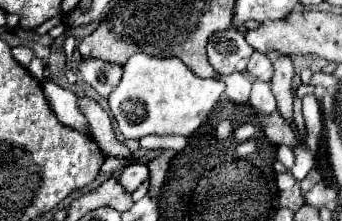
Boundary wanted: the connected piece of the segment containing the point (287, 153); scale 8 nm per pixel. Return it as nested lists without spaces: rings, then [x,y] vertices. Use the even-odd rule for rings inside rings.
[[[279,146],[276,151],[276,159],[280,161],[288,170],[291,170],[295,161],[293,150],[288,146]]]

